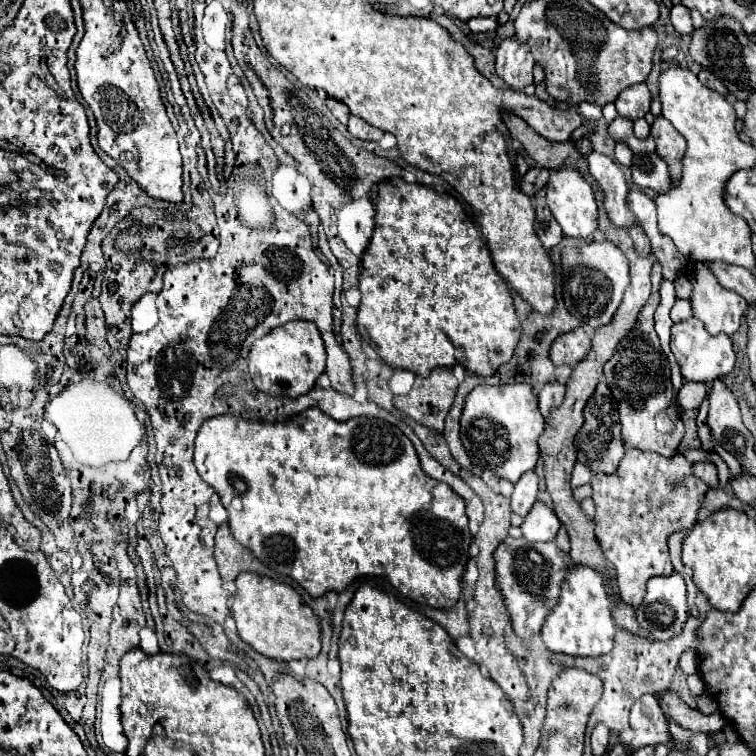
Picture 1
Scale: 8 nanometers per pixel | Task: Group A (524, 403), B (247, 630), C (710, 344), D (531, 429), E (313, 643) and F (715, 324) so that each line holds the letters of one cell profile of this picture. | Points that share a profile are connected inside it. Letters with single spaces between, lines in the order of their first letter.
A D
B E
C
F

